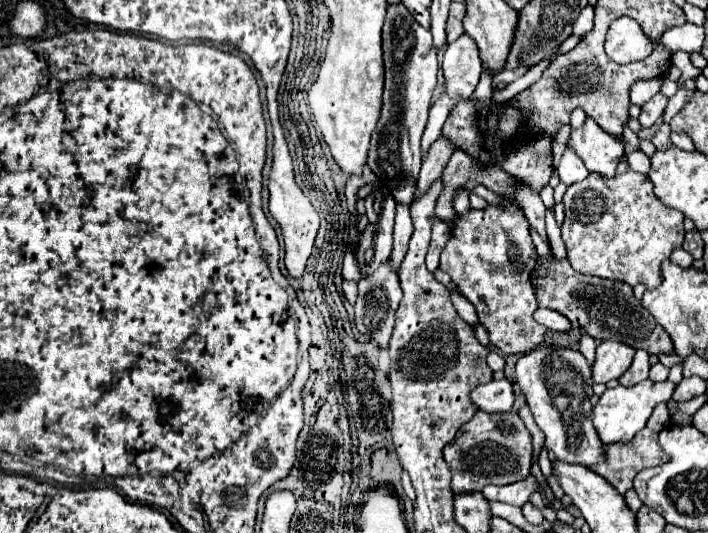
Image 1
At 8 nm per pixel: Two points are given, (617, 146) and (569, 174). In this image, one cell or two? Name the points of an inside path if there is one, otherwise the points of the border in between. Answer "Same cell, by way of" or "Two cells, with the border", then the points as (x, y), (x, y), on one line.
Two cells, with the border (567, 147), (571, 148), (571, 150), (574, 150), (581, 157), (581, 160), (583, 160), (585, 166), (587, 167), (587, 170), (589, 170), (590, 173)

